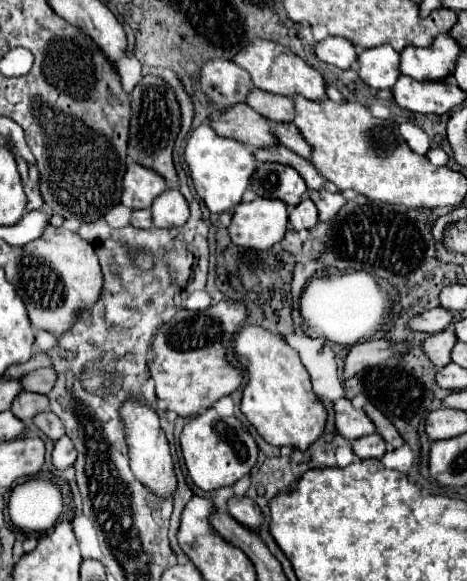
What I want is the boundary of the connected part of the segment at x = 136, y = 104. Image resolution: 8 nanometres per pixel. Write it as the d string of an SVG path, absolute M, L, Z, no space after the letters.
M148 73L134 87L130 95L130 105L132 105L132 125L130 125L128 157L144 167L158 171L172 187L176 187L178 173L172 161L172 149L180 131L182 113L180 113L180 103L174 95L174 89L168 85L166 79Z

